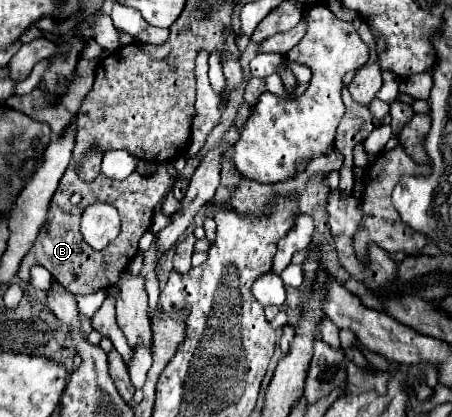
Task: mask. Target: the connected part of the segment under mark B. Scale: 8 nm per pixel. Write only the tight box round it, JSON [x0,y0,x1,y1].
[18,162,174,294]

